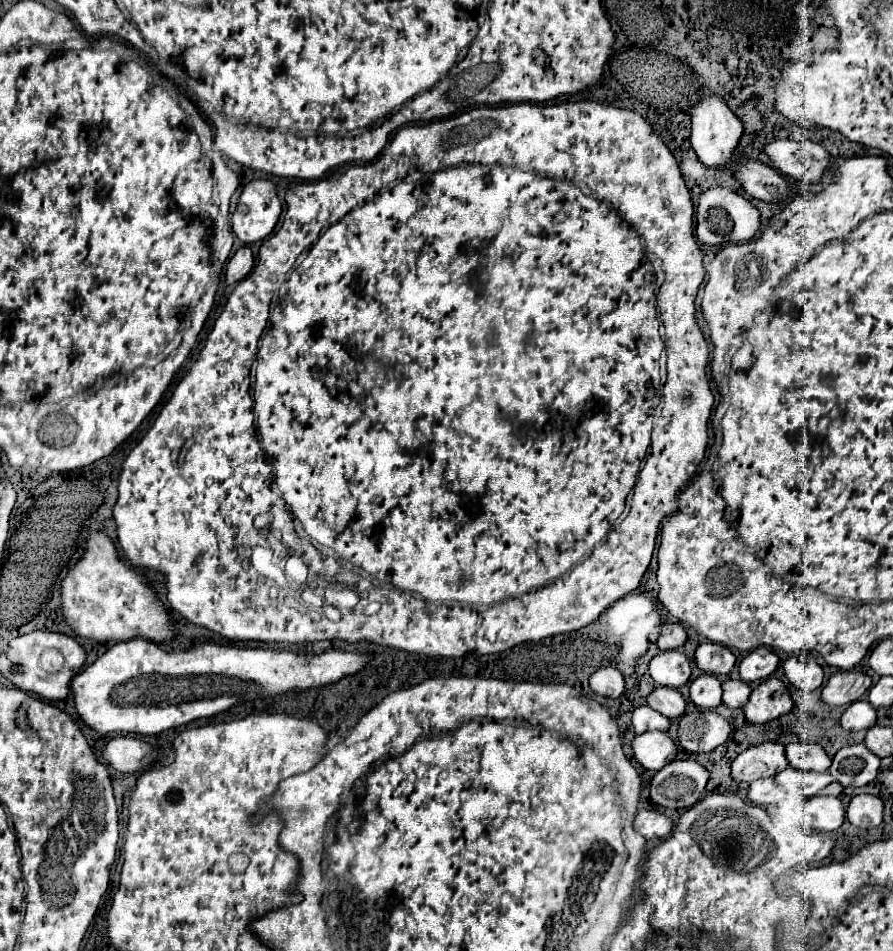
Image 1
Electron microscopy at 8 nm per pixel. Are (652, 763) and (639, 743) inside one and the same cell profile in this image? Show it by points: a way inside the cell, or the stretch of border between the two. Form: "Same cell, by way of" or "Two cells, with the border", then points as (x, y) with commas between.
Same cell, by way of (647, 753)

